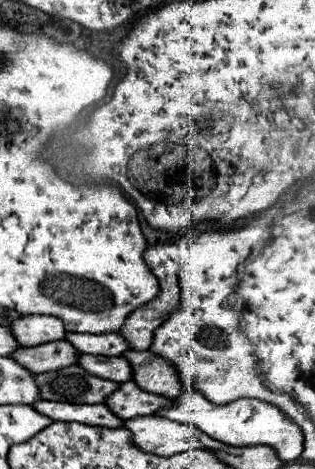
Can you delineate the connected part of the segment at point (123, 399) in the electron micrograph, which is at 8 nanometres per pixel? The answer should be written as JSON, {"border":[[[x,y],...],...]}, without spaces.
{"border":[[[133,381],[121,383],[119,389],[113,391],[113,395],[109,395],[109,399],[105,399],[105,405],[109,405],[111,411],[119,419],[133,419],[139,415],[155,415],[167,403],[169,403],[169,399],[141,391]]]}

